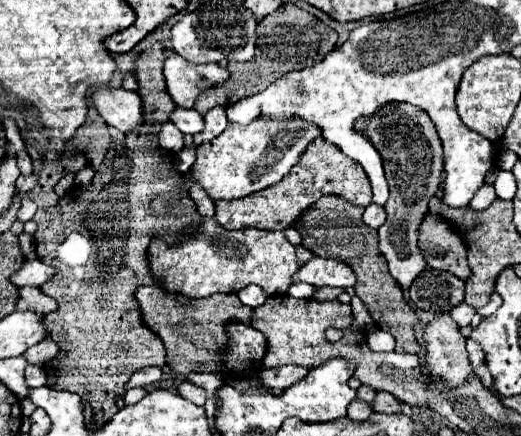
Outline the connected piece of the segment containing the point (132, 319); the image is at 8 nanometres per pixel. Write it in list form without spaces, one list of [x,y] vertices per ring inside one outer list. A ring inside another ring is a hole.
[[[155,42],[135,60],[133,74],[137,76],[139,84],[137,94],[141,94],[143,100],[143,124],[139,132],[127,134],[123,144],[113,146],[107,152],[89,186],[73,186],[63,198],[59,198],[55,206],[39,208],[33,218],[37,222],[37,256],[45,264],[55,268],[53,278],[47,280],[45,286],[41,286],[41,292],[55,298],[59,304],[55,312],[45,316],[49,338],[59,346],[57,358],[43,366],[47,374],[47,386],[79,394],[85,402],[91,404],[93,412],[103,410],[105,420],[109,420],[119,410],[117,398],[125,394],[125,384],[129,382],[133,372],[145,366],[165,366],[163,342],[143,324],[137,302],[133,298],[133,290],[137,286],[155,286],[145,258],[147,244],[155,234],[165,236],[167,242],[173,242],[177,236],[175,226],[185,226],[185,222],[191,224],[201,220],[195,202],[185,192],[183,174],[175,168],[175,154],[163,150],[157,142],[159,130],[163,122],[167,122],[169,110],[173,110],[175,104],[165,90],[163,62],[165,56],[161,42]]]

